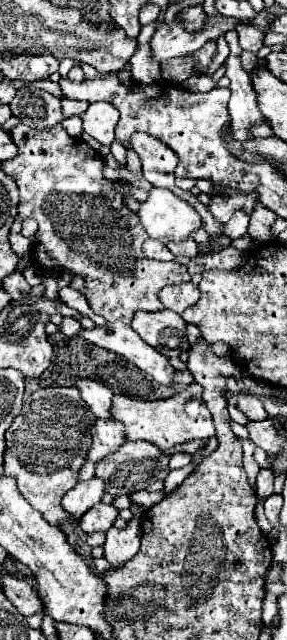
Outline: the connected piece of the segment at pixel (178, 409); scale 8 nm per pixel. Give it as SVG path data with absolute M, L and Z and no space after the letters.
M192 383L184 391L158 401L142 401L142 399L130 399L126 395L114 395L112 417L126 425L128 441L144 439L158 445L164 451L194 439L210 439L216 435L216 429L214 429L212 413L208 411L208 407L204 407L202 391L204 387Z

